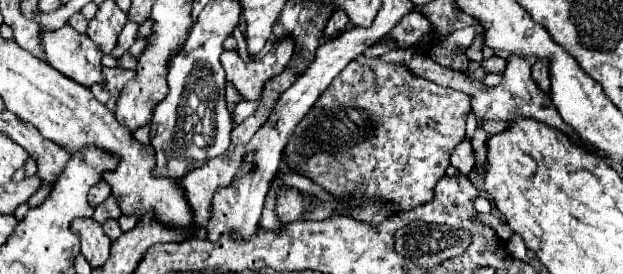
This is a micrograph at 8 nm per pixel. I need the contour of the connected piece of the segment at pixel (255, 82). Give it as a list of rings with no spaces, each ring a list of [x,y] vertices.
[[[284,39],[274,41],[272,51],[266,53],[264,59],[244,63],[238,51],[226,51],[220,55],[220,63],[226,71],[226,81],[234,85],[240,97],[244,101],[256,101],[262,93],[264,83],[282,73],[290,57],[292,57],[292,43]]]

